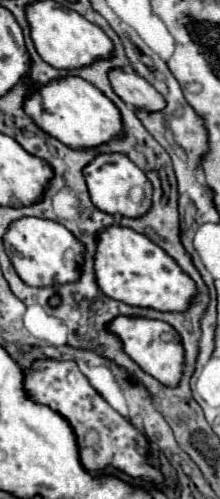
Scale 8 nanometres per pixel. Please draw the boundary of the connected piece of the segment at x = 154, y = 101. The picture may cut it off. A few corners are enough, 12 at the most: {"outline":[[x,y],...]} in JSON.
{"outline":[[109,70],[115,94],[133,108],[161,110],[163,96],[139,74]]}

